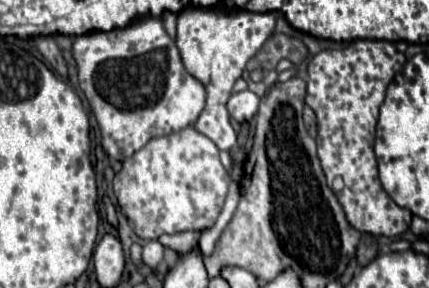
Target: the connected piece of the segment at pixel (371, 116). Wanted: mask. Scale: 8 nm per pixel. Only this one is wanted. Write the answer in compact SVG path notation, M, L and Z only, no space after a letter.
M357 39L349 43L345 49L327 49L317 53L307 67L307 95L305 103L315 111L317 115L317 153L319 161L327 179L327 185L331 187L335 177L341 177L345 181L345 189L337 195L339 203L347 215L347 221L361 233L371 235L385 235L385 237L399 237L411 227L413 213L399 207L387 191L383 191L383 185L379 181L377 173L377 159L373 151L375 143L375 127L379 119L379 107L385 99L387 85L399 73L405 65L405 55L395 49L389 41L371 41L371 39Z

